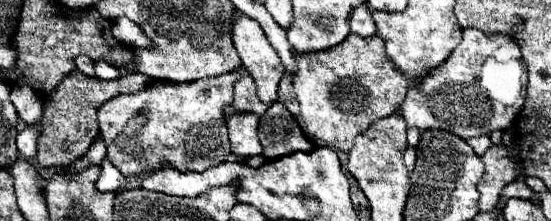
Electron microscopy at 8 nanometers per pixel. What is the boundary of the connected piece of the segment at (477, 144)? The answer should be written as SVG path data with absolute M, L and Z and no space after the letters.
M489 136L469 138L469 140L467 140L467 144L469 144L469 146L475 150L475 154L477 154L477 156L485 154L485 150L487 150L487 148L491 148L491 140L489 140Z

